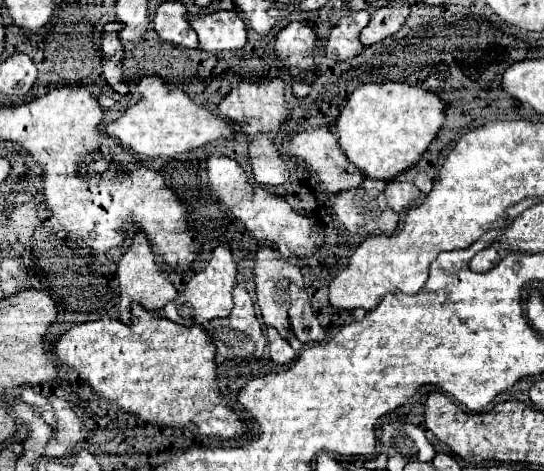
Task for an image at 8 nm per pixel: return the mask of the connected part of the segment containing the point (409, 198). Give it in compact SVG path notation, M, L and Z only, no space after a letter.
M390 180L386 190L384 190L386 202L394 212L402 212L408 206L412 206L420 198L420 190L414 186L414 182L400 182L400 180Z

